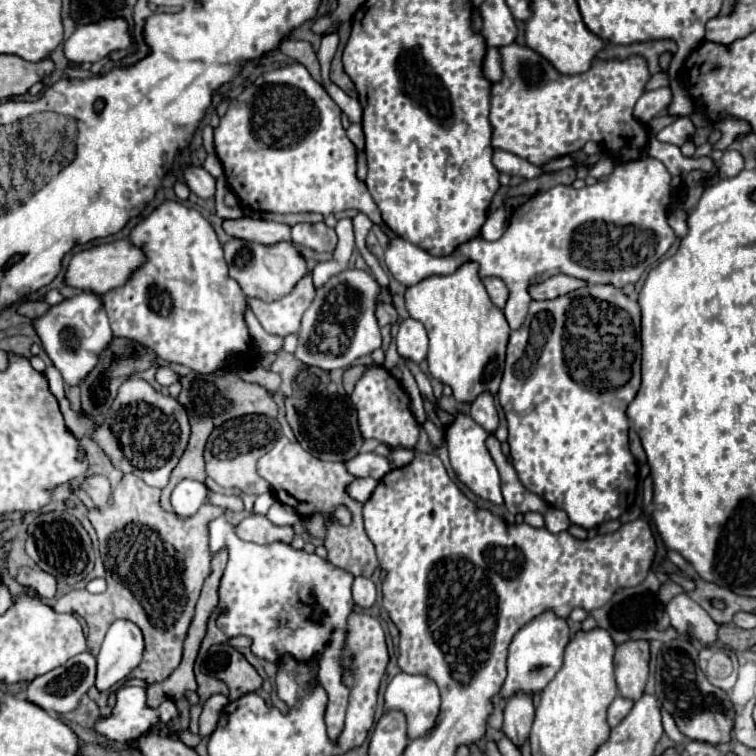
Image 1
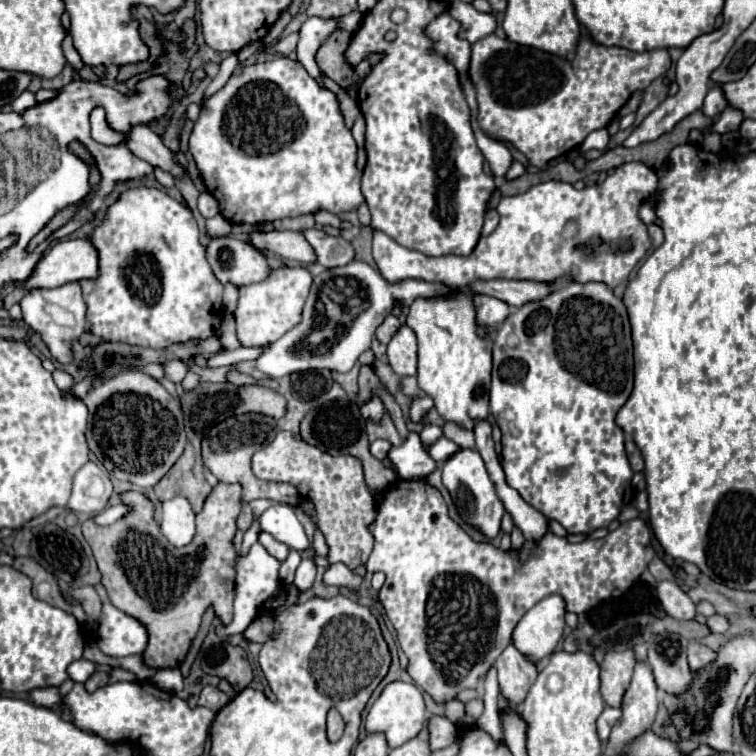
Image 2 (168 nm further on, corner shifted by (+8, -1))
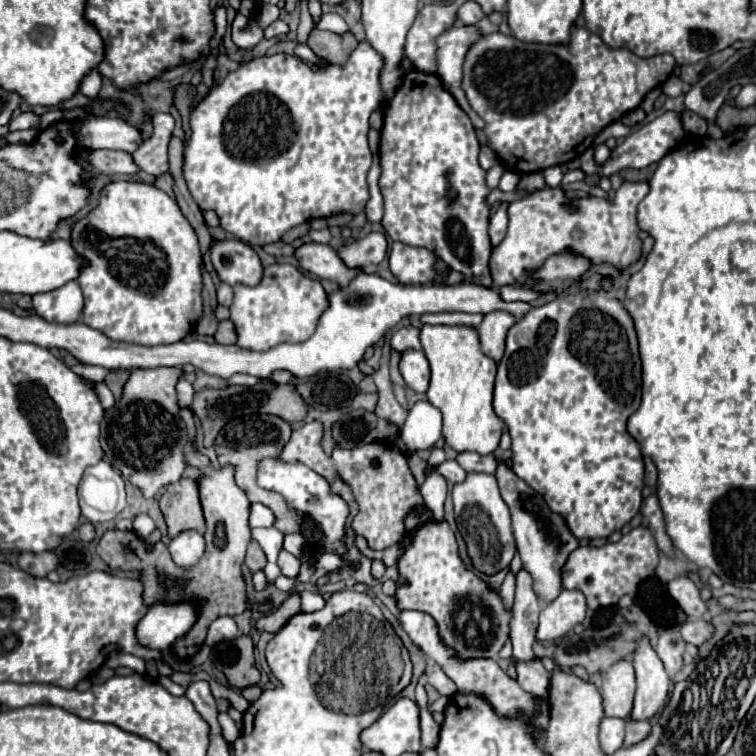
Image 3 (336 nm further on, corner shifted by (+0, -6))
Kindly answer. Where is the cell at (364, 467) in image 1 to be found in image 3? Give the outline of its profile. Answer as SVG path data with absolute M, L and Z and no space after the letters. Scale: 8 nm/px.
M446 460L446 462L438 464L438 466L428 466L426 468L426 476L430 476L432 472L438 472L448 482L462 482L466 478L466 470L456 460Z

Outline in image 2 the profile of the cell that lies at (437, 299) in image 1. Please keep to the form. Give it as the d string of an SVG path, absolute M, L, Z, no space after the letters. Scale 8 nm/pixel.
M456 291L448 299L416 299L406 325L418 339L418 387L434 399L444 421L472 431L476 421L488 417L492 339L476 335L476 311L470 295Z

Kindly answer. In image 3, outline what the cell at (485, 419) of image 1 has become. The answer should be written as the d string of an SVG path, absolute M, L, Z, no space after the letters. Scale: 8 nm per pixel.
M502 460L496 468L496 480L500 486L500 494L512 514L512 530L514 530L514 538L516 538L516 546L518 546L522 564L534 578L534 592L540 600L552 602L562 590L560 588L560 568L564 566L568 554L574 548L578 548L578 538L572 536L566 522L558 514L550 512L544 498L532 488L528 488L528 484L520 480Z

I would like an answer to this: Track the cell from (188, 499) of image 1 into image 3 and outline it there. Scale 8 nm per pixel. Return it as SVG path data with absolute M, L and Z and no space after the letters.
M192 530L180 532L176 540L170 540L168 548L178 566L192 566L204 554L204 536Z

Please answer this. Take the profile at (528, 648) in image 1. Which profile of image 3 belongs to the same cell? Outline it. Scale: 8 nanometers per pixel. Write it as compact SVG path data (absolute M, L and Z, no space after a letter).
M562 590L556 600L546 604L540 612L540 624L536 630L538 642L554 642L566 632L570 632L576 624L584 620L586 600L578 590Z

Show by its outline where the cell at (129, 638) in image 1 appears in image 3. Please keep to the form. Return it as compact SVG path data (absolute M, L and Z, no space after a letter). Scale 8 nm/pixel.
M180 602L180 604L158 604L152 606L146 616L136 624L136 640L144 646L144 648L152 648L152 650L168 650L170 644L174 640L178 640L180 636L184 636L192 624L196 622L196 606L194 602Z

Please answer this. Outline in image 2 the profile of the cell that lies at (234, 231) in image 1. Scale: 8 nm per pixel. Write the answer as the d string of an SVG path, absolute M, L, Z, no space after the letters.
M270 231L270 233L252 233L250 235L256 249L266 249L286 259L298 261L302 265L316 263L316 253L312 245L304 239L300 231Z

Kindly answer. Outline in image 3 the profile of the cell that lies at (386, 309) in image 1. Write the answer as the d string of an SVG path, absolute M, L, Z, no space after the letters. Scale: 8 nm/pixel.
M404 326L400 328L398 332L392 334L390 338L390 346L398 352L404 352L404 350L420 350L420 340L418 340L418 328L416 326Z

